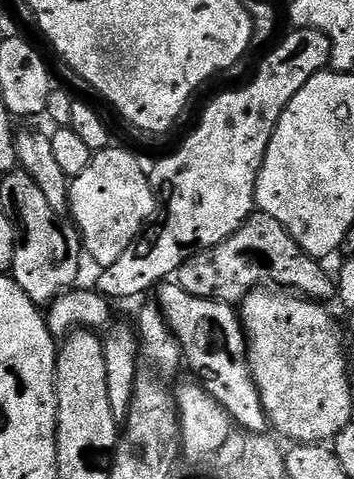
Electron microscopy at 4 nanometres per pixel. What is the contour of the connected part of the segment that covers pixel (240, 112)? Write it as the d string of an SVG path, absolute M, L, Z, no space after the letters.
M298 28L289 31L284 41L281 39L267 53L268 57L260 64L256 77L245 88L236 88L233 92L224 92L204 112L200 125L184 140L177 152L164 156L153 168L150 168L152 192L156 196L158 211L150 226L136 237L136 241L109 268L100 268L95 291L109 301L128 300L131 296L140 296L157 287L161 282L175 277L182 262L207 248L218 246L230 238L248 220L256 208L256 183L270 138L276 129L276 123L282 118L286 106L319 72L329 67L332 51L330 38L313 28Z

